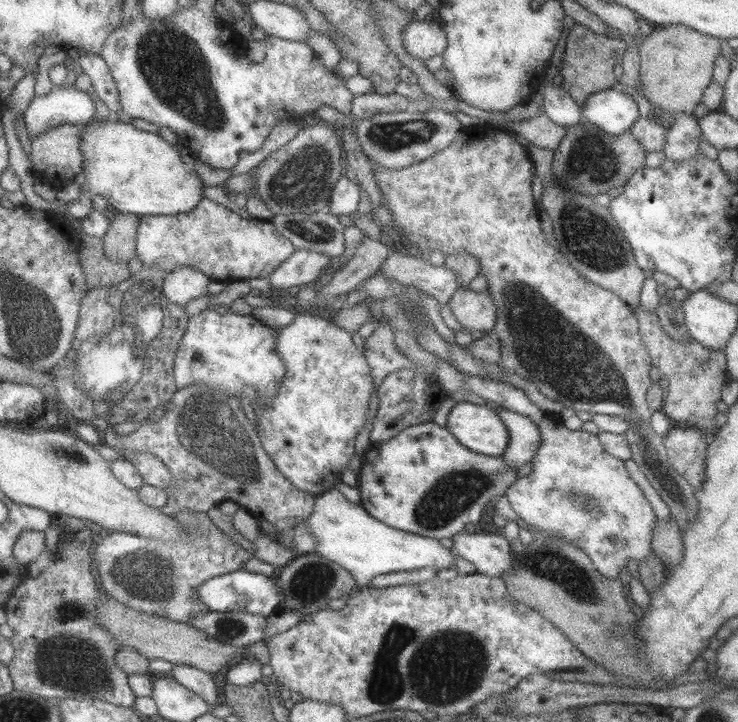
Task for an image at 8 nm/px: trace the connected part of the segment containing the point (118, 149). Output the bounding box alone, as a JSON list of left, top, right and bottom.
[65,119,206,220]

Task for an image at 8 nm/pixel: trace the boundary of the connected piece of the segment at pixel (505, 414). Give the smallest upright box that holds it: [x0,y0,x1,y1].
[495,408,540,470]

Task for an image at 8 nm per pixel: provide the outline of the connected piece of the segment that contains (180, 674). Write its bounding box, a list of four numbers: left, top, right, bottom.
[168,664,219,706]

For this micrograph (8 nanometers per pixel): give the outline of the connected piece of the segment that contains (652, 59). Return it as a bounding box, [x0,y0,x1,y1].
[638,24,720,115]

